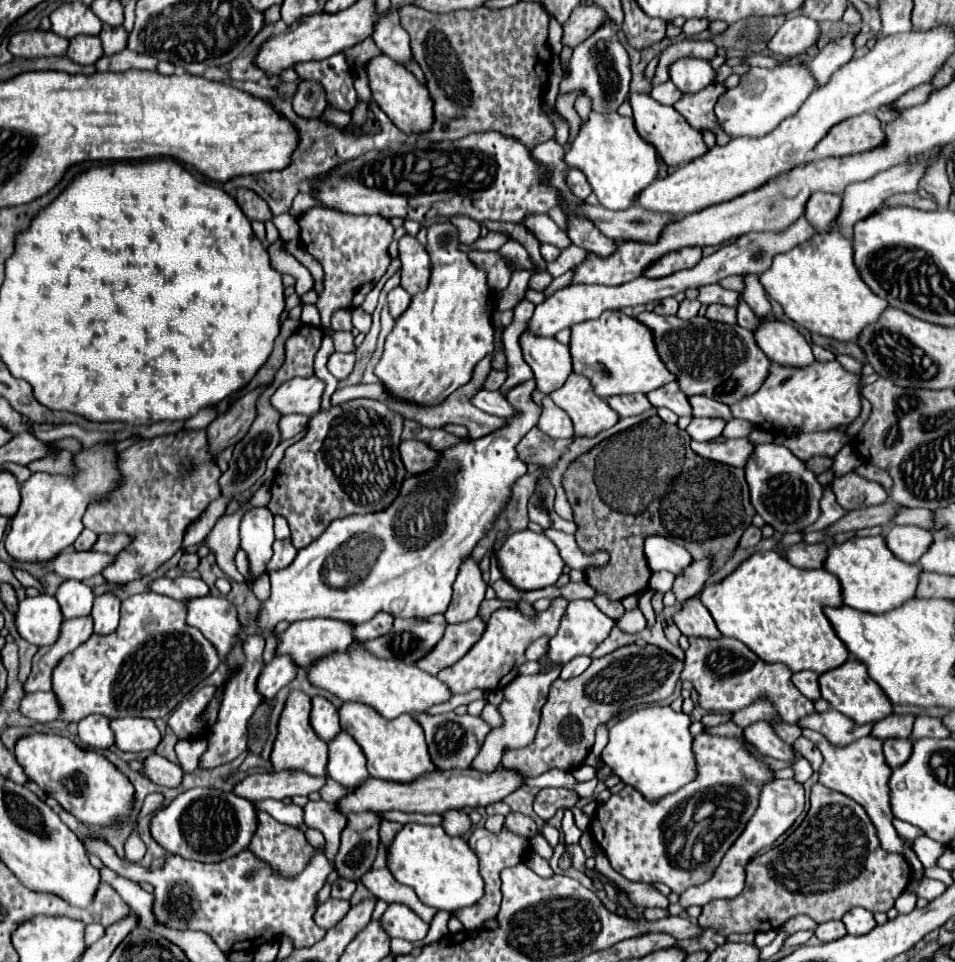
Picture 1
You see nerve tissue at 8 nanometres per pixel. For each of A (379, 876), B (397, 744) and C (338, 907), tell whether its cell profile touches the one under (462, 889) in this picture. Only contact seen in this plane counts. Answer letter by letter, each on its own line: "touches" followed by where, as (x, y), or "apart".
A: touches (410, 888)
B: apart
C: apart

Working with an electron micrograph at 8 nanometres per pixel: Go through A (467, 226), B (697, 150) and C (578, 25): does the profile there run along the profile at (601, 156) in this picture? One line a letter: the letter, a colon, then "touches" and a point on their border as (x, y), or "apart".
A: apart
B: touches (644, 139)
C: apart

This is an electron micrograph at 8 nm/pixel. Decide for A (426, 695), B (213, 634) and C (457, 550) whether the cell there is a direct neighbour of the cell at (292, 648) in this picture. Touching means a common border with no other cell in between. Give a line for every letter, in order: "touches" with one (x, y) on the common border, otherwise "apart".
A: touches (327, 654)
B: apart
C: touches (324, 618)

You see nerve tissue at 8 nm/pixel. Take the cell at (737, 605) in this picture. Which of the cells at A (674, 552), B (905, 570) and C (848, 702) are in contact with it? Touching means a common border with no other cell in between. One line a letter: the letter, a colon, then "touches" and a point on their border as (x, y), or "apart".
A: apart
B: touches (838, 580)
C: touches (836, 667)

